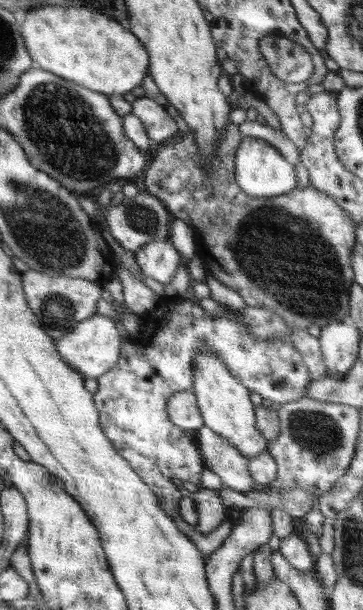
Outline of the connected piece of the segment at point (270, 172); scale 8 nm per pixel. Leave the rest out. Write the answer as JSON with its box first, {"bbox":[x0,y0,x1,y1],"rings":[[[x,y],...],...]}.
{"bbox":[235,137,298,197],"rings":[[[251,137],[242,138],[235,152],[235,181],[247,195],[253,197],[283,195],[298,187],[294,165],[268,141]]]}

